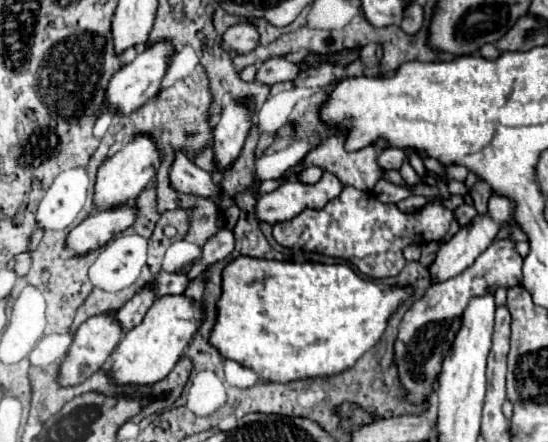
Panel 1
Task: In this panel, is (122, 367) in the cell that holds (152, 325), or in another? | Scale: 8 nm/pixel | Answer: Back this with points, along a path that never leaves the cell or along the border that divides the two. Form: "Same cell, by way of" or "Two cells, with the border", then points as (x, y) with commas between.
Same cell, by way of (152, 333), (132, 368)

